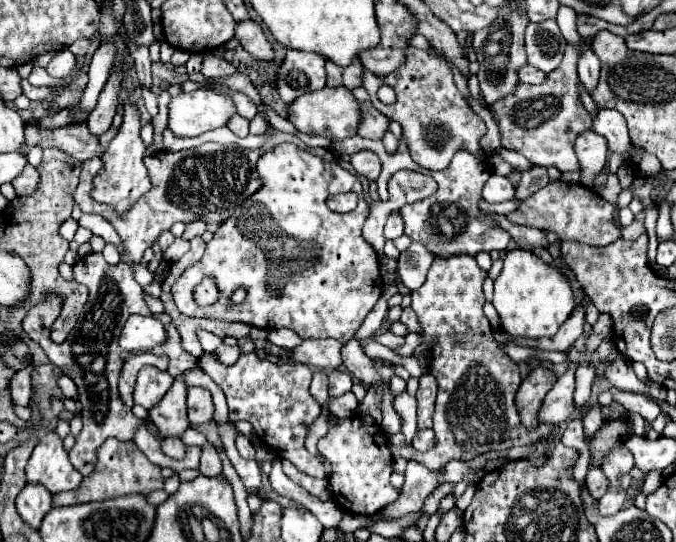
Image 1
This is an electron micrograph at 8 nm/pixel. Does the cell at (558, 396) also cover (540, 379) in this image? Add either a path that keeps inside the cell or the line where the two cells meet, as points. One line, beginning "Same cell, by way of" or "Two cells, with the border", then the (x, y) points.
Two cells, with the border (540, 424), (538, 410), (541, 410), (542, 402), (544, 402), (558, 378)

